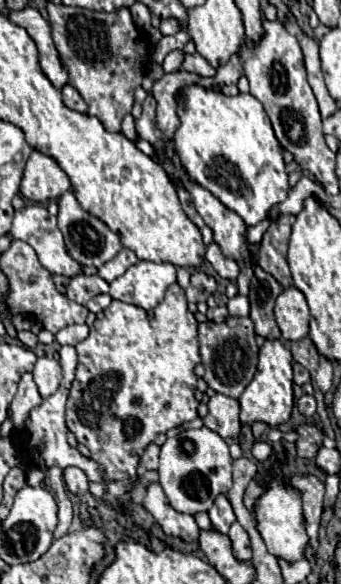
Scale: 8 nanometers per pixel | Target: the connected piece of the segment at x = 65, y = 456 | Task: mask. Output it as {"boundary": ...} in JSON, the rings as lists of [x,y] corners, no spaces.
{"boundary":[[[54,392],[52,396],[48,396],[44,400],[42,406],[38,406],[38,410],[34,410],[34,414],[30,414],[30,422],[26,422],[26,432],[28,432],[28,446],[36,446],[38,442],[44,444],[44,450],[40,452],[40,462],[42,466],[50,468],[50,466],[60,466],[60,468],[68,468],[68,466],[76,466],[80,470],[86,472],[86,476],[90,478],[90,482],[98,482],[98,484],[106,484],[106,478],[104,478],[104,472],[100,468],[100,464],[94,460],[94,458],[88,458],[88,456],[82,456],[76,448],[72,448],[68,442],[66,442],[66,436],[64,436],[64,406],[66,406],[66,398],[68,394],[64,396],[56,396],[58,392]]]}

